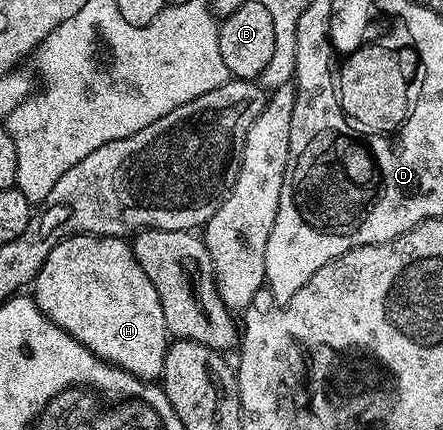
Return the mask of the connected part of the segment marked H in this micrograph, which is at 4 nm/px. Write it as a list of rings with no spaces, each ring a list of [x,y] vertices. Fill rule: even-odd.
[[[65,237],[44,259],[44,267],[32,282],[32,296],[48,320],[86,345],[100,360],[119,365],[141,381],[157,382],[161,378],[168,348],[164,307],[160,307],[152,279],[136,263],[129,240]]]

